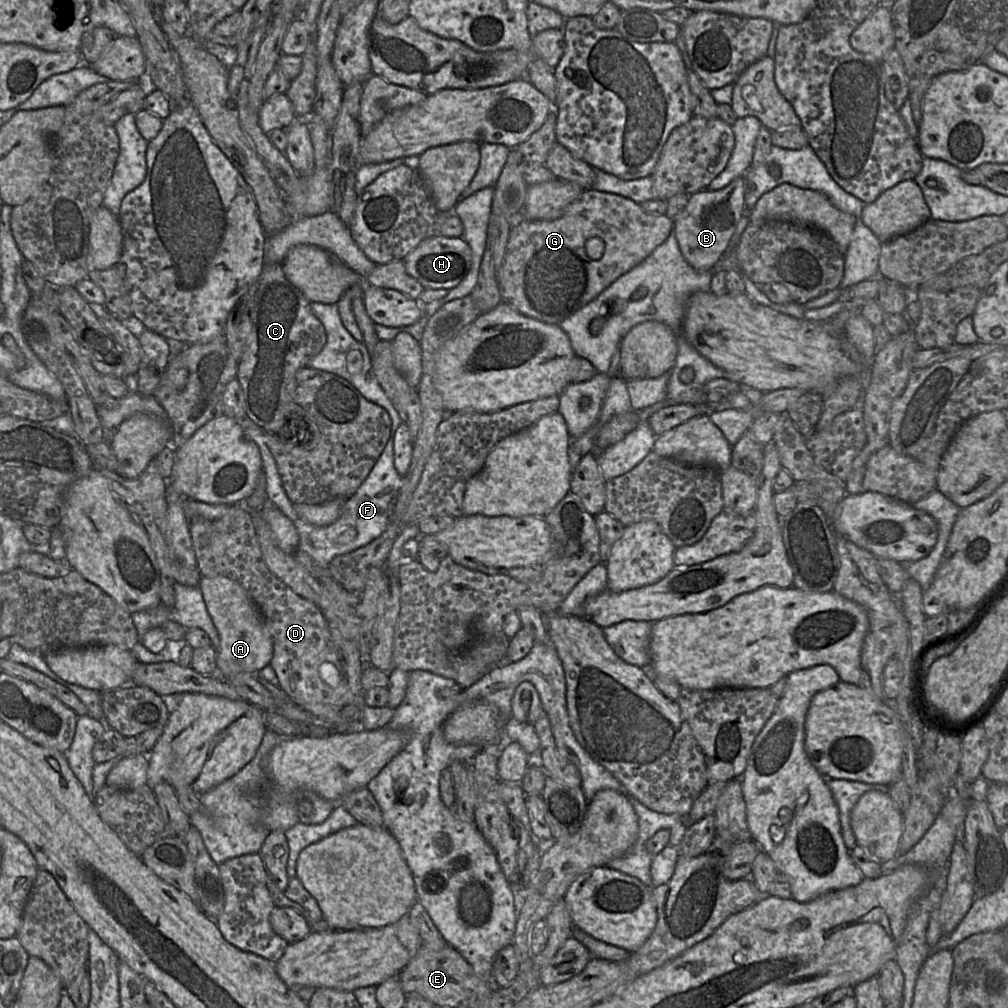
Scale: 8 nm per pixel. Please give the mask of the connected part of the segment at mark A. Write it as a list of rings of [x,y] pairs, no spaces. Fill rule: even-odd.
[[[223,576],[202,577],[198,587],[219,637],[216,668],[212,673],[214,678],[226,681],[237,673],[257,673],[268,666],[273,657],[273,641],[256,604],[245,589]]]

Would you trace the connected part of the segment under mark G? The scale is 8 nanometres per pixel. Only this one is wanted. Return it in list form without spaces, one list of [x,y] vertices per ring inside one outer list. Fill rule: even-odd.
[[[595,189],[584,190],[580,196],[567,206],[563,214],[554,220],[526,220],[518,217],[514,220],[509,231],[506,250],[503,262],[498,272],[498,284],[502,302],[507,303],[518,312],[525,316],[537,319],[551,324],[560,324],[564,319],[568,318],[576,311],[596,299],[608,286],[610,286],[620,276],[627,273],[635,266],[643,262],[659,245],[664,243],[673,231],[673,219],[666,214],[653,215],[645,212],[641,205],[626,197],[600,192]],[[593,237],[600,238],[605,245],[604,253],[599,259],[592,259],[586,252],[586,242]]]

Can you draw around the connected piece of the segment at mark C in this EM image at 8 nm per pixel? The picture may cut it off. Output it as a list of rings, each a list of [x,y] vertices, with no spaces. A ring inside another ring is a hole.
[[[265,263],[250,288],[248,315],[251,329],[236,374],[243,391],[245,417],[274,436],[274,431],[279,430],[286,419],[299,416],[307,424],[311,439],[302,448],[312,450],[321,435],[306,411],[293,402],[293,377],[299,369],[308,367],[309,361],[322,350],[326,342],[325,329],[314,315],[311,302],[286,278],[279,263]]]

